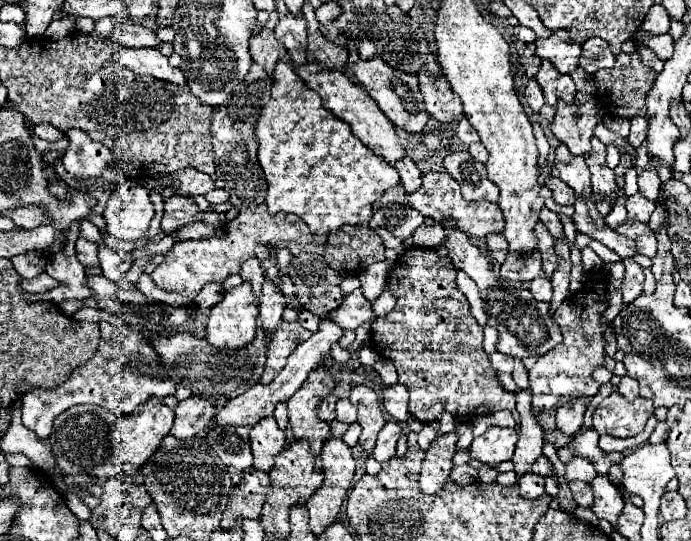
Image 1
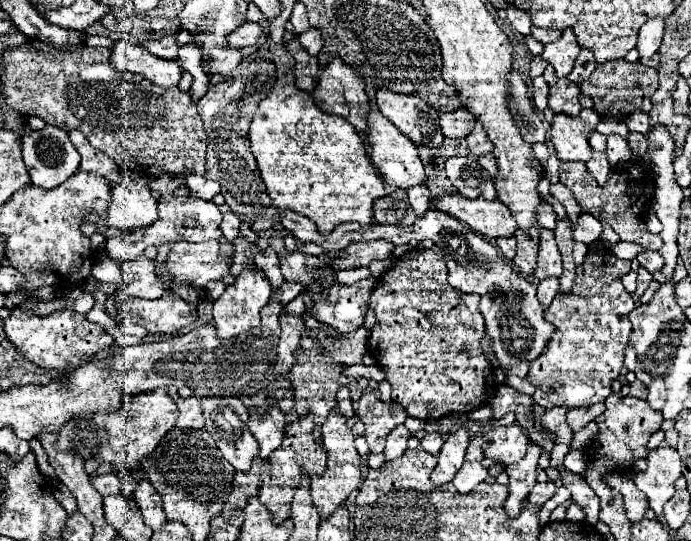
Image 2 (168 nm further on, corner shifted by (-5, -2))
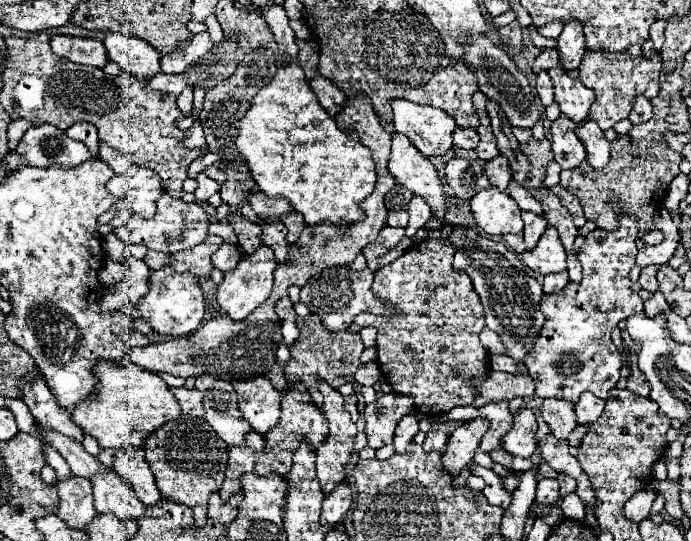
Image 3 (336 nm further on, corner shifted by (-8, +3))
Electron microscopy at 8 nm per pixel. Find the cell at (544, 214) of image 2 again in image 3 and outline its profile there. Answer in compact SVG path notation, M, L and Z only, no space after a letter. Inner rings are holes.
M512 180L508 184L508 194L516 200L516 204L522 208L522 210L528 210L528 212L534 212L538 216L544 216L544 210L542 210L542 204L524 188L520 186L516 180Z

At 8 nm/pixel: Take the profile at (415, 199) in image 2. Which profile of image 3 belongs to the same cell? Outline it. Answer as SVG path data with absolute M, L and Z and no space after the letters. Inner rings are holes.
M412 196L408 212L410 212L410 220L408 220L408 226L406 226L406 236L412 238L430 220L432 212L430 212L426 200L422 200L422 196Z

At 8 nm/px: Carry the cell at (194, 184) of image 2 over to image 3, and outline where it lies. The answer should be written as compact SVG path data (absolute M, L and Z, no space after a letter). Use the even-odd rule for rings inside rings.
M200 172L200 174L196 176L196 182L198 182L198 188L196 188L196 192L194 192L194 198L196 198L198 202L206 202L212 194L216 194L216 192L220 190L218 182L212 180L212 178L208 178L204 172Z

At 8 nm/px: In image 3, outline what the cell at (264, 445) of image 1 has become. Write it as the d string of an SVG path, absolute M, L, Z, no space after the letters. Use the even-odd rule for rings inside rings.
M264 376L234 384L234 390L244 418L258 434L266 436L280 420L280 392L274 390L270 380Z

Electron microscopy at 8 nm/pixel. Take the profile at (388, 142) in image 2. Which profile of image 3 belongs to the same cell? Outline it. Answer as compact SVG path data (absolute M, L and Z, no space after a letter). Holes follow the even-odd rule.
M392 132L388 170L404 188L414 194L420 194L430 204L436 216L444 218L446 196L442 192L442 182L438 178L436 168L426 156L418 152L416 146L412 146L408 136L402 136L400 132Z

